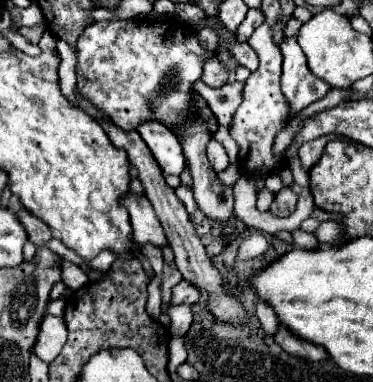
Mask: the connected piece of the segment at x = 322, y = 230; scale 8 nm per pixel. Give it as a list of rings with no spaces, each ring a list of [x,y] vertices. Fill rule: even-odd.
[[[322,222],[316,230],[316,238],[320,244],[336,244],[336,240],[340,240],[340,234],[342,226],[338,222]]]

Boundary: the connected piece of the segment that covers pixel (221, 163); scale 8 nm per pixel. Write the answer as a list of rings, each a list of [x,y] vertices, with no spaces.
[[[214,138],[210,140],[210,144],[208,144],[208,160],[210,160],[210,164],[212,164],[212,168],[216,170],[216,172],[222,172],[222,170],[226,170],[228,168],[228,154],[226,154],[226,150],[224,150],[224,146],[220,144],[220,142],[216,142]]]

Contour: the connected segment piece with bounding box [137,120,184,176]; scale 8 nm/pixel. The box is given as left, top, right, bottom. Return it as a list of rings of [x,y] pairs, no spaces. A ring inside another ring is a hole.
[[[150,120],[148,124],[142,124],[142,128],[137,128],[137,131],[158,160],[164,176],[180,174],[184,170],[182,148],[176,136],[168,128],[164,128],[164,124],[156,124],[154,120]]]

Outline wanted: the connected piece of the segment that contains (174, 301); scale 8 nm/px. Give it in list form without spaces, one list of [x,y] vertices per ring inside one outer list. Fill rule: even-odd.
[[[182,280],[178,286],[172,288],[172,298],[170,298],[170,306],[178,306],[178,304],[194,304],[200,298],[200,290],[192,288],[192,284],[188,284],[188,280]]]

